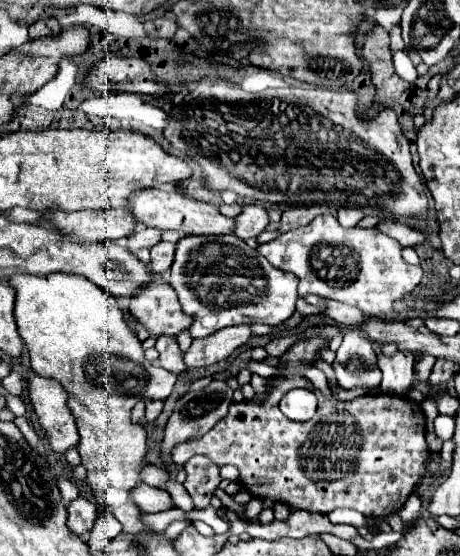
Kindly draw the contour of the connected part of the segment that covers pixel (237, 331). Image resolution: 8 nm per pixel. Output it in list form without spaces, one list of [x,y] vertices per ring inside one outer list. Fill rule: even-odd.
[[[246,325],[224,327],[208,337],[194,339],[190,349],[184,353],[184,363],[188,367],[206,367],[206,365],[218,363],[226,359],[236,347],[246,345],[250,337],[252,333]]]

